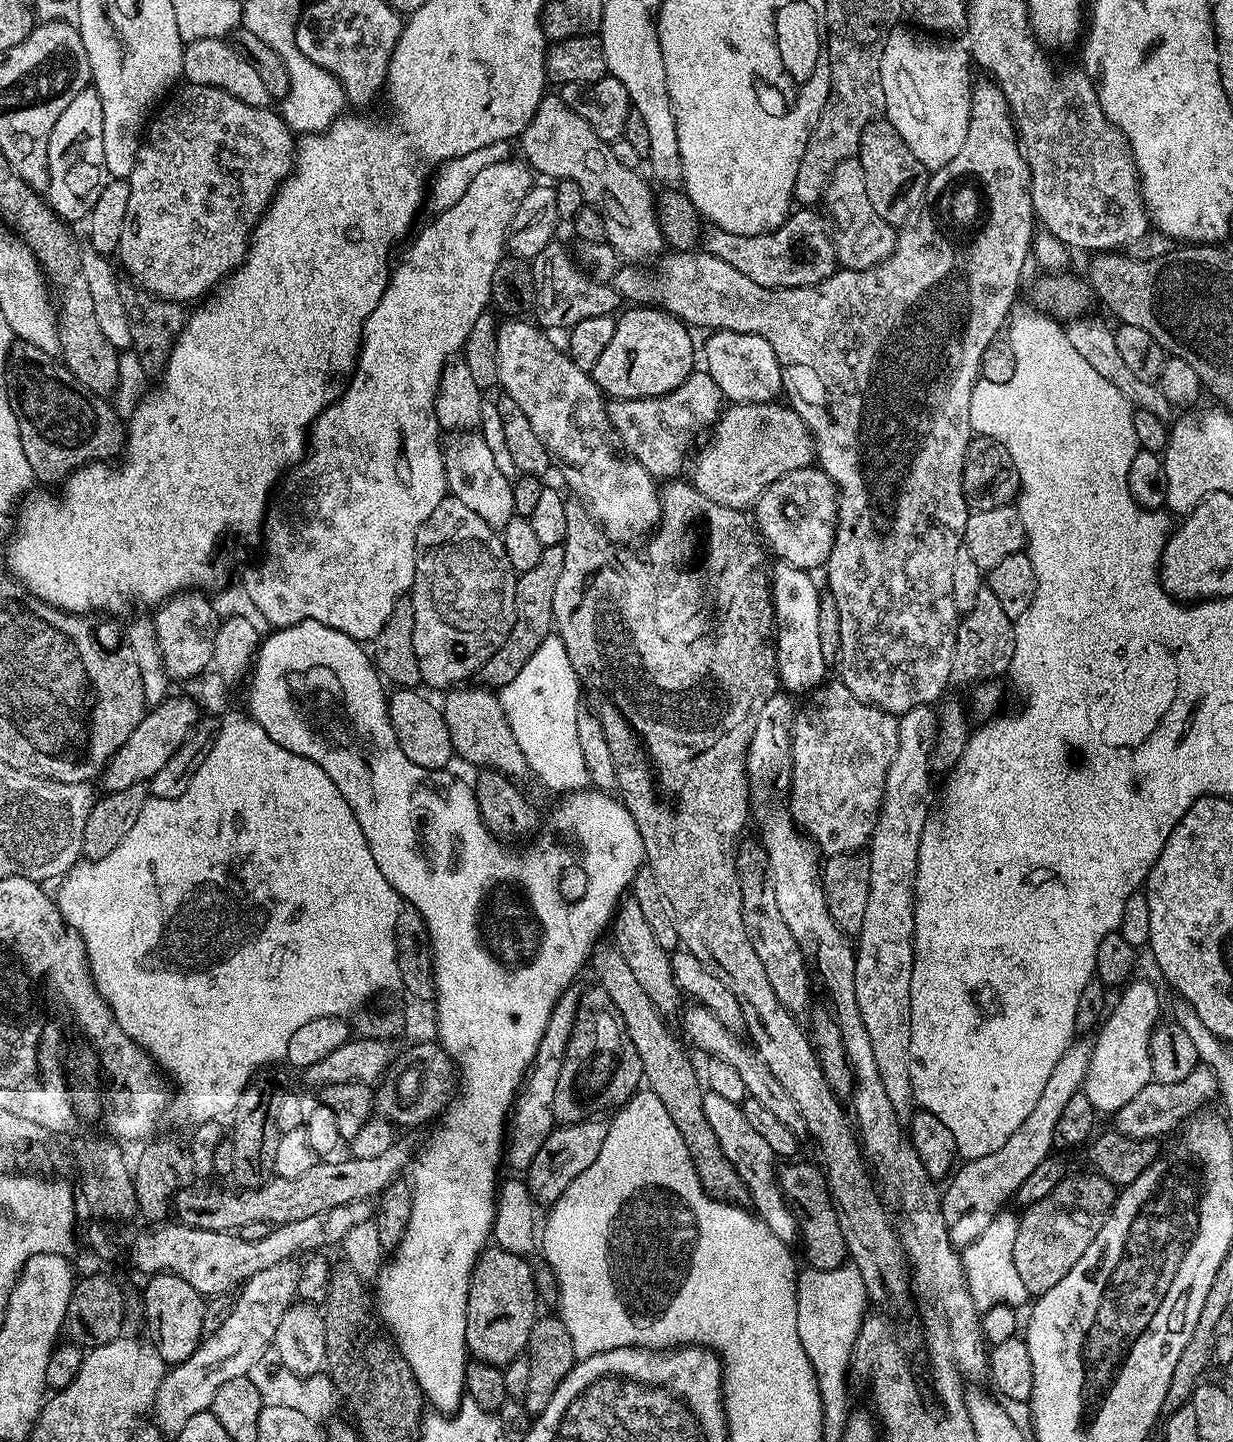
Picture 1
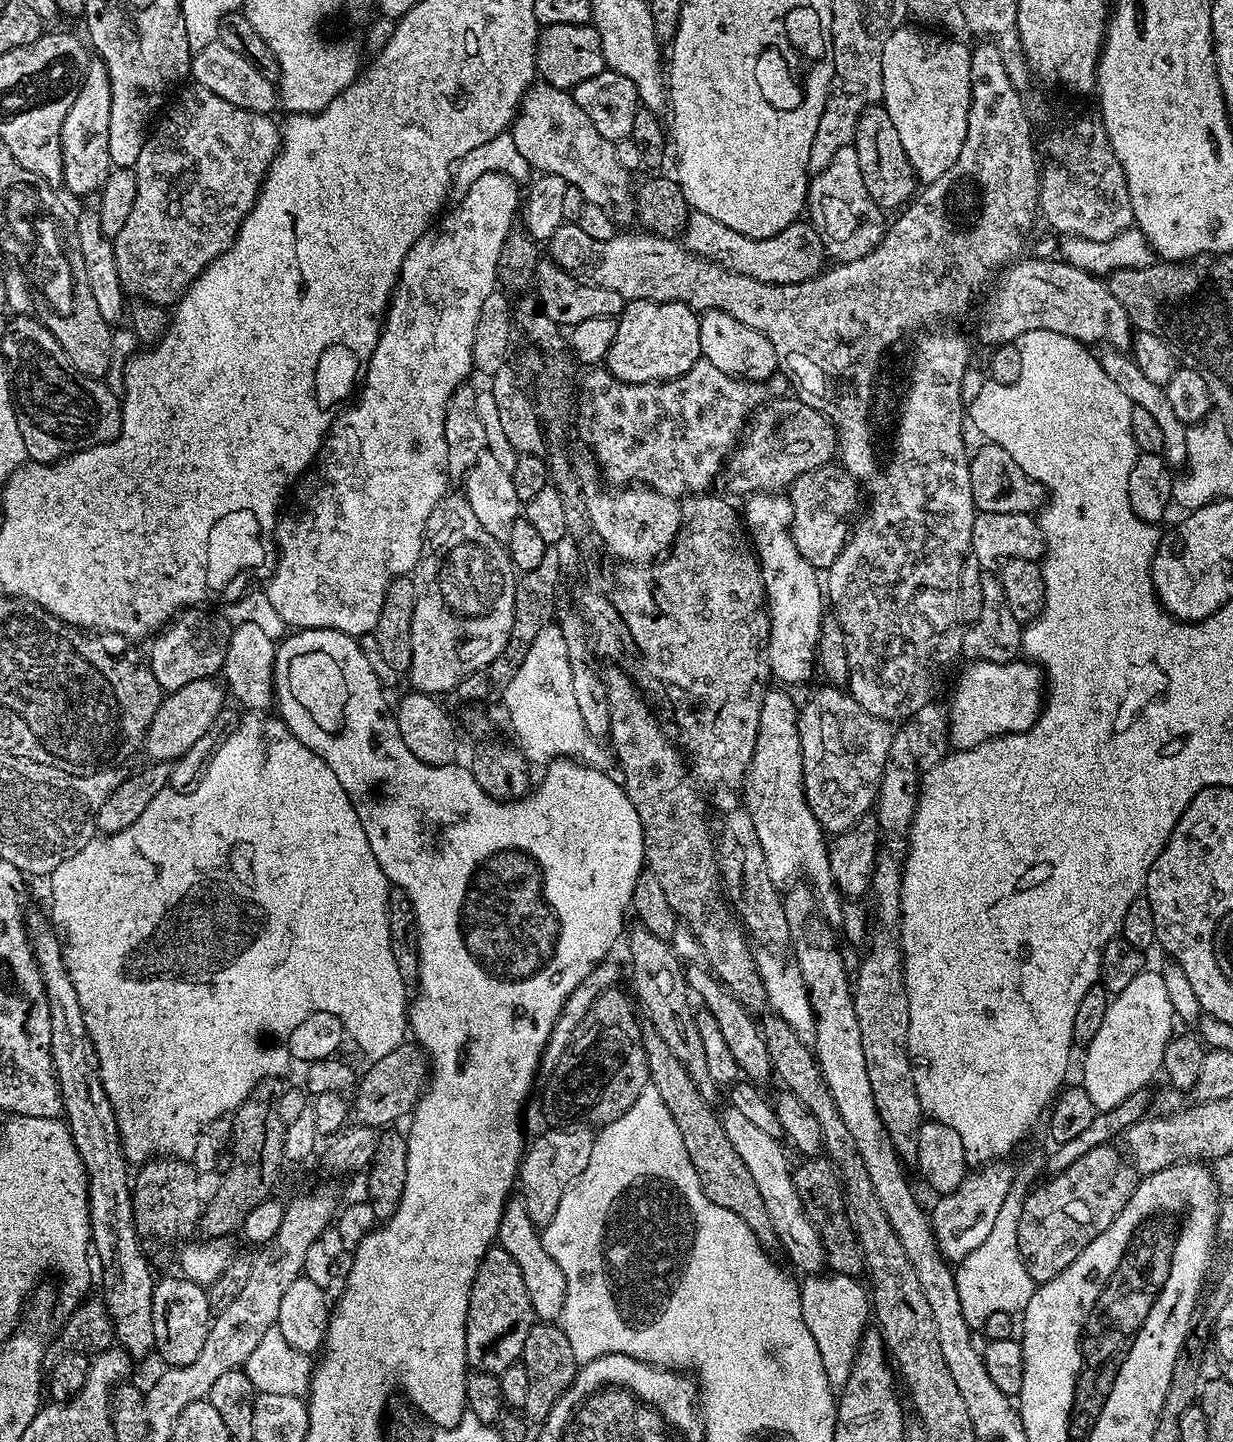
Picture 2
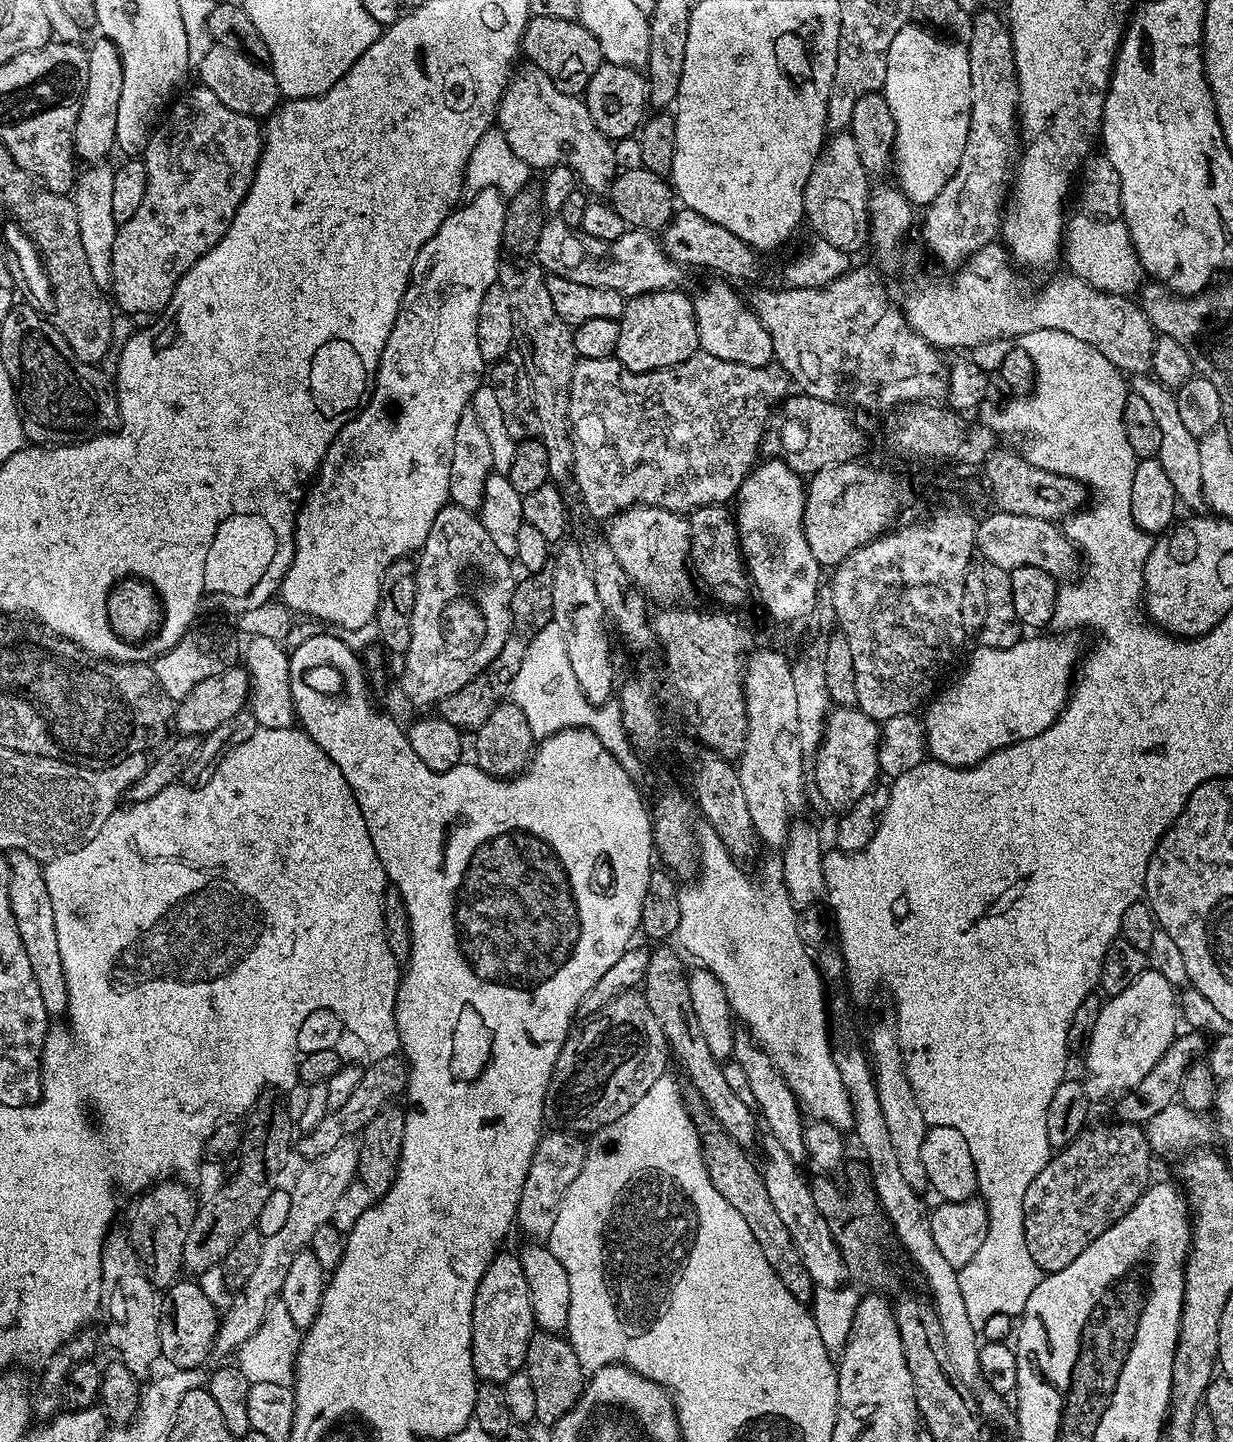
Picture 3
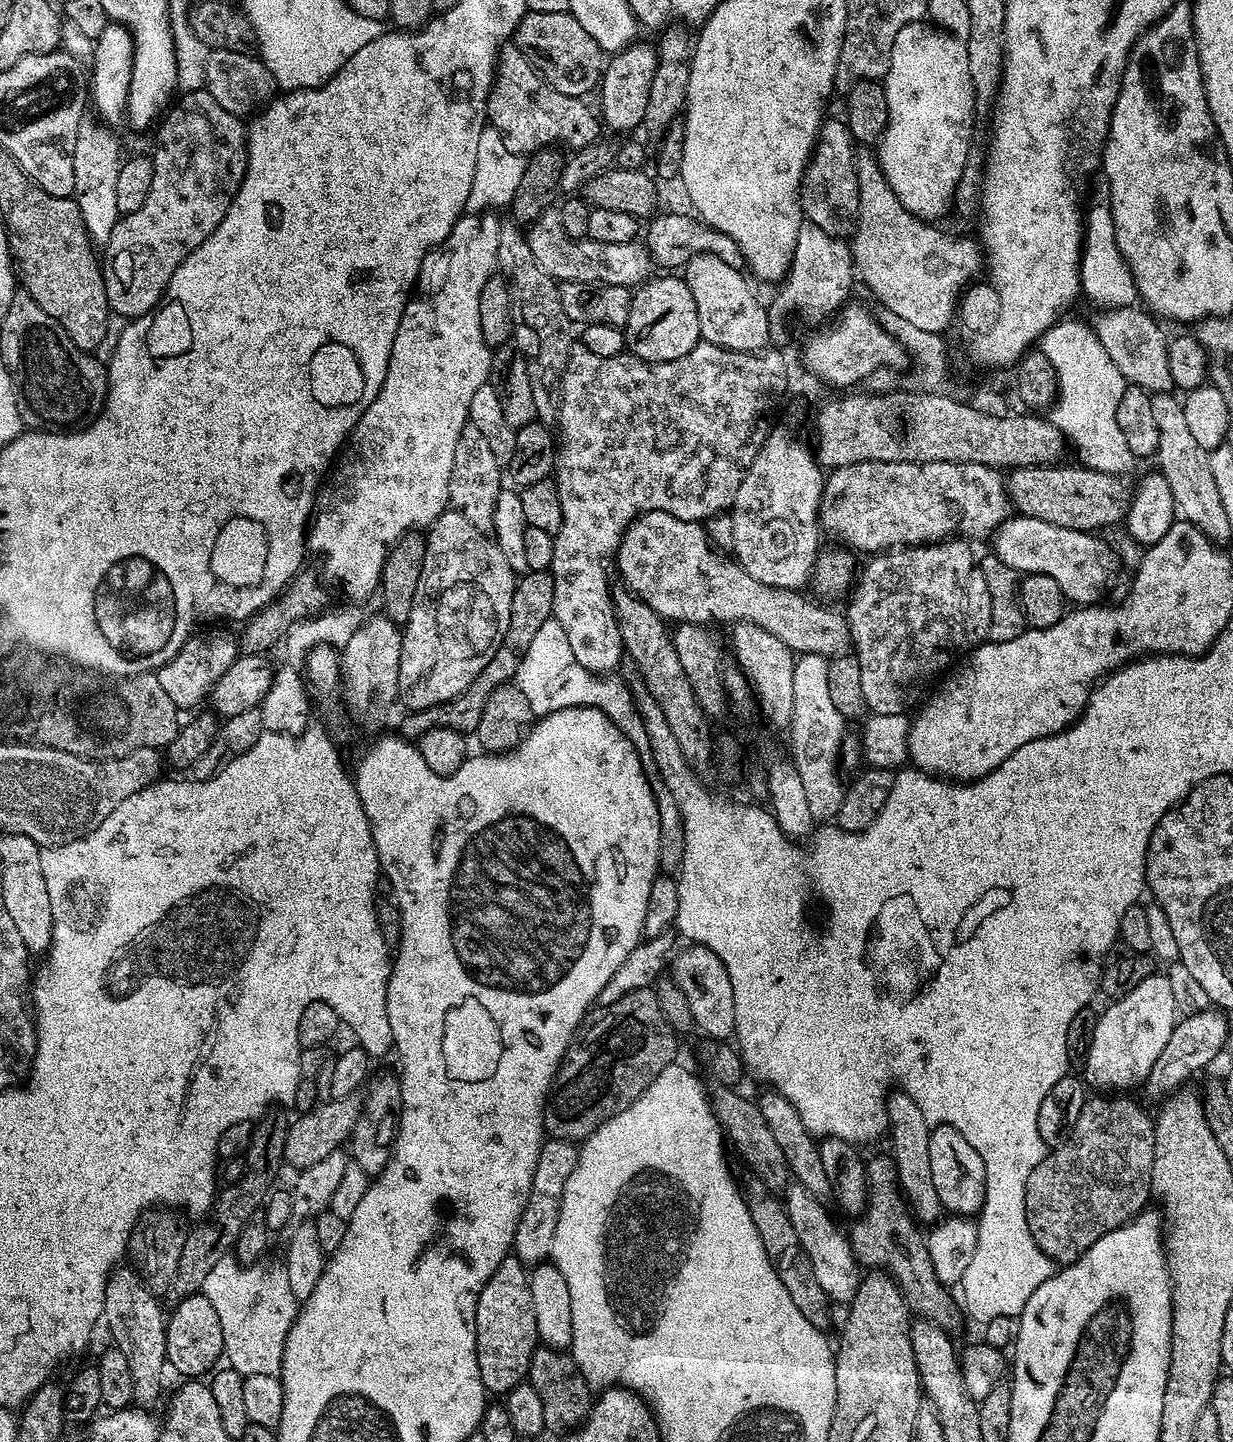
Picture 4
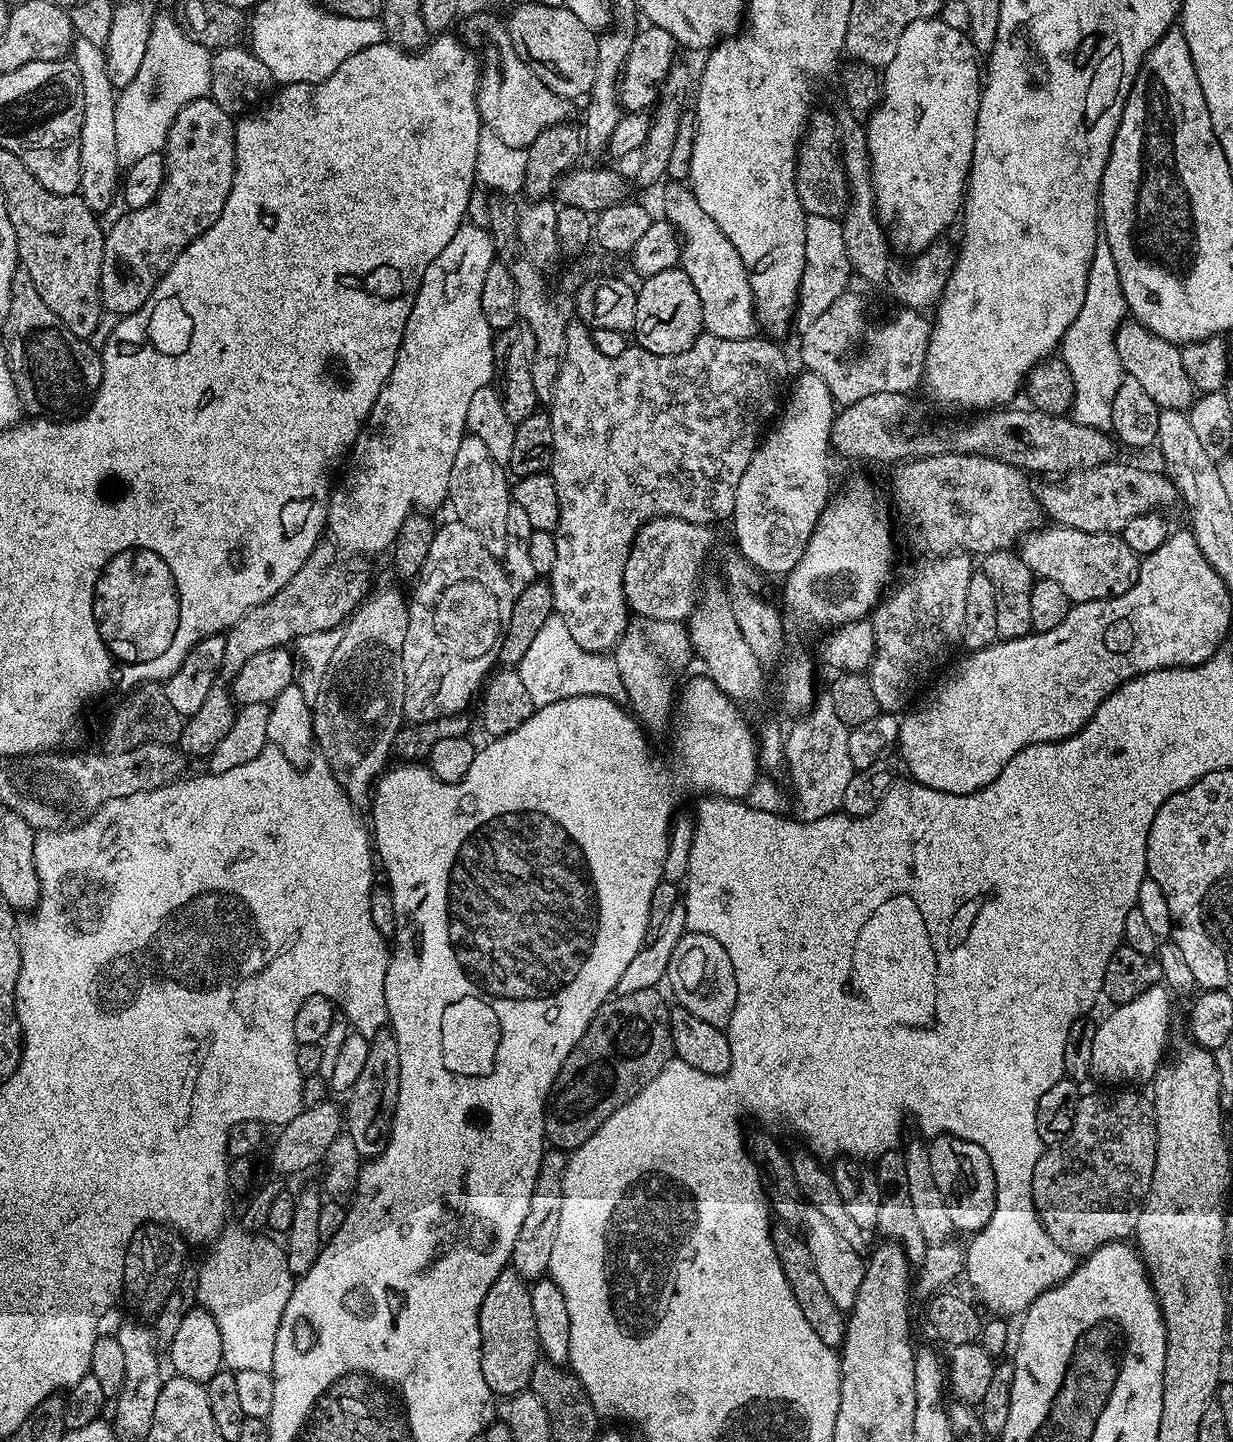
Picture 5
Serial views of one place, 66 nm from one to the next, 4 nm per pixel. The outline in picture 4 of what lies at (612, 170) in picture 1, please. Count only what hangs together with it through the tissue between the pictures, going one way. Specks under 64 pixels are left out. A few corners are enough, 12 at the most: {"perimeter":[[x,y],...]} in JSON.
{"perimeter":[[505,42],[487,123],[527,157],[597,143],[597,113]]}

